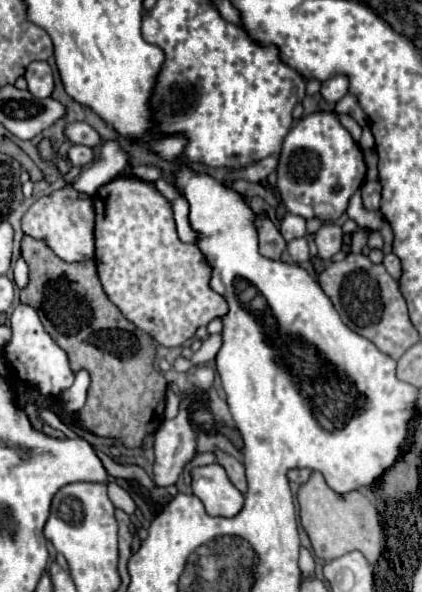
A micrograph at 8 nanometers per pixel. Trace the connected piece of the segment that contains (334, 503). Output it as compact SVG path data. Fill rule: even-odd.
M315 471L307 483L299 487L297 493L299 501L299 515L301 525L307 531L313 551L319 559L331 561L337 559L349 551L361 551L369 563L375 563L381 555L381 541L383 541L383 529L379 525L379 513L369 503L369 499L359 493L359 501L355 493L347 495L335 495L335 491L325 483L323 475ZM361 527L361 531L359 531Z

